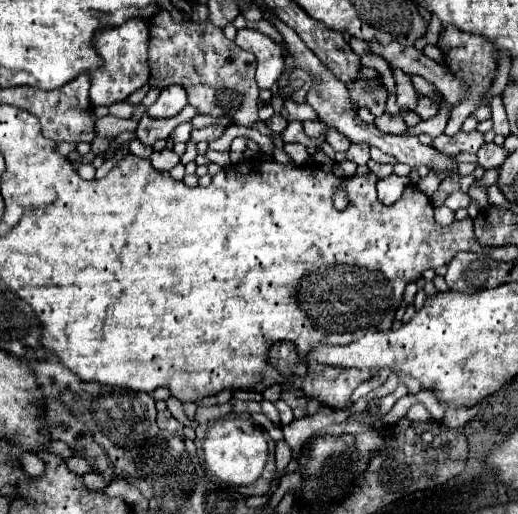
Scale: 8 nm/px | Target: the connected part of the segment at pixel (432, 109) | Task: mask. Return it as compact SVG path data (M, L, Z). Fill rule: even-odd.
M417 94L417 106L415 106L415 112L427 120L431 116L435 116L443 104L443 98L429 98L429 96L423 96L423 94Z

